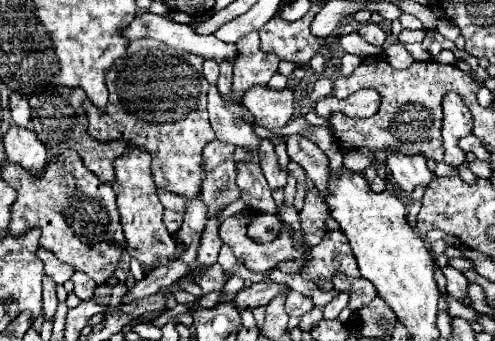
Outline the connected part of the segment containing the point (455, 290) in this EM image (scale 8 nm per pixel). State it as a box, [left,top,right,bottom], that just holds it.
[442,266,470,300]

